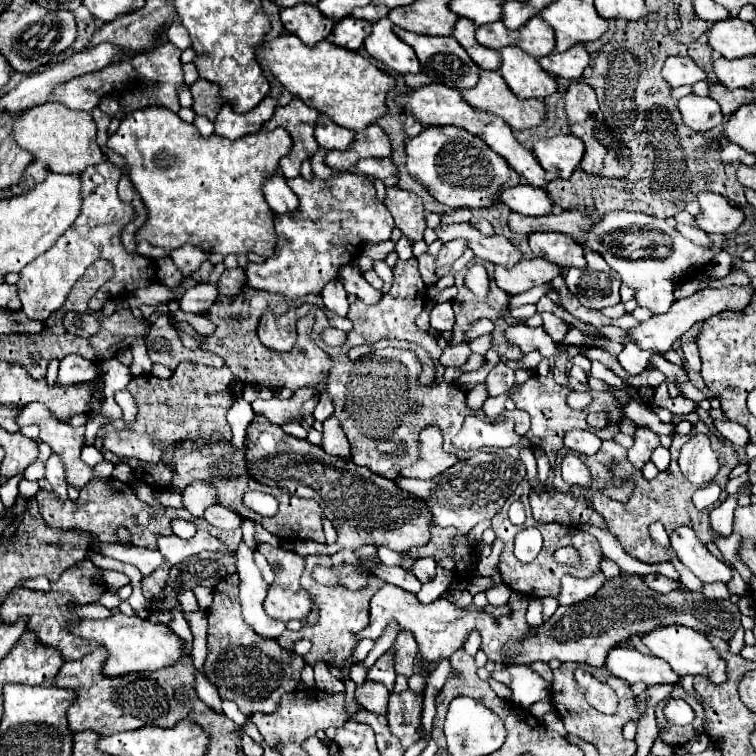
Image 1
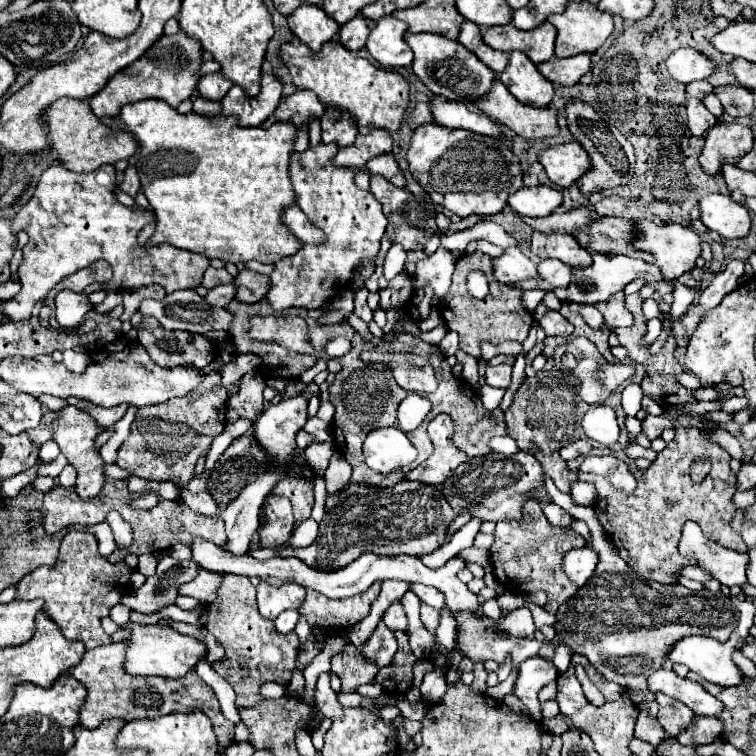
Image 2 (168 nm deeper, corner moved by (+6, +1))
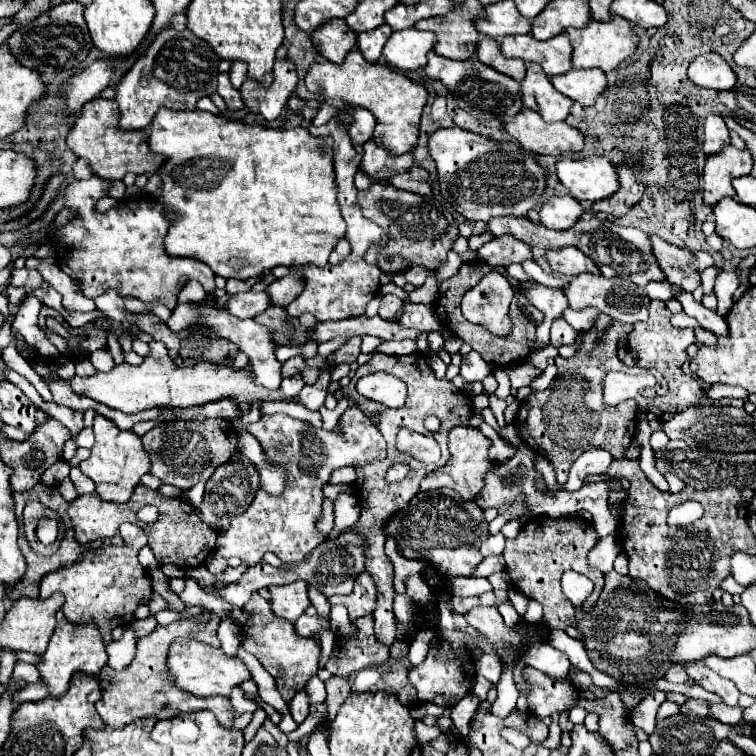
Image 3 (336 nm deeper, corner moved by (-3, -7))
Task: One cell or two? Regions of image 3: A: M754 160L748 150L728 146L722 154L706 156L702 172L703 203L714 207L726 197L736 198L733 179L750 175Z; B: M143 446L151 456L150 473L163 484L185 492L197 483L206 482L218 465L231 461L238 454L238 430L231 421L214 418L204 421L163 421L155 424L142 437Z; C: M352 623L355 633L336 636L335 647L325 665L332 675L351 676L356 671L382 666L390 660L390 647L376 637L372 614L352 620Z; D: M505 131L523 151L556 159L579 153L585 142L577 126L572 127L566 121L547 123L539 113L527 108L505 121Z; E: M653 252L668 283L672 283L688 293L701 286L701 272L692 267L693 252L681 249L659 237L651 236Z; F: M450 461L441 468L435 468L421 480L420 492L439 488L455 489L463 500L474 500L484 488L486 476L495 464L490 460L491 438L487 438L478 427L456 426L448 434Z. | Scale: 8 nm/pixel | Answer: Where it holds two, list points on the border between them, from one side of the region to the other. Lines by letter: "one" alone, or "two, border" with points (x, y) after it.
A: one
B: one
C: one
D: one
E: one
F: one

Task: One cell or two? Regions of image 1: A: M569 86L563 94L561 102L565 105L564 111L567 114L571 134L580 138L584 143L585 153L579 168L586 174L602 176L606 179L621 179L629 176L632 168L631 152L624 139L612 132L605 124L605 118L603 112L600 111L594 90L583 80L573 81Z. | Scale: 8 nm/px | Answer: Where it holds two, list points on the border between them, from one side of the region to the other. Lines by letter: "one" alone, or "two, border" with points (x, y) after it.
A: one

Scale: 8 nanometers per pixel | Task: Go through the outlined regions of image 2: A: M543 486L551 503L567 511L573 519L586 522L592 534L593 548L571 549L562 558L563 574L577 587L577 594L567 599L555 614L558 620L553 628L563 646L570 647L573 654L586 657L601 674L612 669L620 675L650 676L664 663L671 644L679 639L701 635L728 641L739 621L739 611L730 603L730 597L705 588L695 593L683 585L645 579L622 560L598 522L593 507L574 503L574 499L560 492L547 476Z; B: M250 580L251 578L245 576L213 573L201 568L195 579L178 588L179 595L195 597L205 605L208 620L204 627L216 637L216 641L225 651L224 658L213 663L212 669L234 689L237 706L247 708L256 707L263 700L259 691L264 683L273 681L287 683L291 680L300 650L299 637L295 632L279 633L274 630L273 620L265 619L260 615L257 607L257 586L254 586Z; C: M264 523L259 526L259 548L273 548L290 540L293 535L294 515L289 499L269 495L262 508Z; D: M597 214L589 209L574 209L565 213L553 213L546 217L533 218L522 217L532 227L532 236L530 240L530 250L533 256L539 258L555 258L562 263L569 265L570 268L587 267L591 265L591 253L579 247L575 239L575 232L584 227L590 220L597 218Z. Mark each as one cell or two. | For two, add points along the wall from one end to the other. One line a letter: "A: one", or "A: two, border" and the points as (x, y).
A: two, border (592, 549), (597, 552), (595, 568), (591, 575), (577, 589)
B: two, border (221, 574), (220, 583), (214, 597), (204, 604)
C: one
D: two, border (533, 231), (538, 230), (546, 234), (562, 232), (574, 236)

